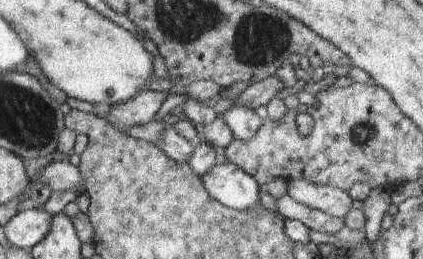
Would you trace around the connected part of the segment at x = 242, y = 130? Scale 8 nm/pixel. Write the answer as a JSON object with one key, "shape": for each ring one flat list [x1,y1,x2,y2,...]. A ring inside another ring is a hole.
{"shape":[[233,106,220,117,229,126,234,139,243,140,243,142,249,142,251,138,255,138,257,130,263,124,262,118,255,109,245,106]]}

